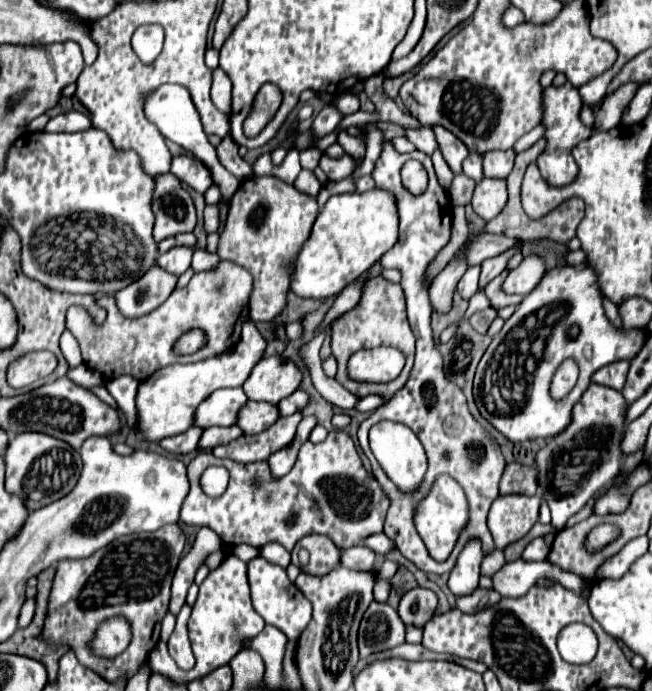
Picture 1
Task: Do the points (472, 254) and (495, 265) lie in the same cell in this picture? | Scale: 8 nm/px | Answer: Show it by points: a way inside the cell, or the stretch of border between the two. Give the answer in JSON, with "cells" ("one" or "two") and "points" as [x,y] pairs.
{"cells":"two","points":[[481,265],[484,260],[510,251],[522,242]]}

